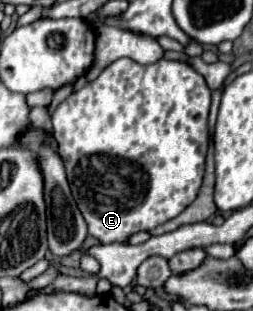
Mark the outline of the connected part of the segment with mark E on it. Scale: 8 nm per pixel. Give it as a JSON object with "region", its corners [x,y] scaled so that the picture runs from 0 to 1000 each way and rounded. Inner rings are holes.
{"region":[[[502,183],[447,196],[431,215],[407,222],[407,235],[375,260],[289,293],[257,325],[241,325],[225,338],[225,350],[202,370],[217,447],[233,460],[233,498],[249,511],[289,633],[296,633],[304,666],[352,723],[352,756],[383,762],[399,781],[486,781],[526,749],[589,743],[589,736],[700,698],[731,666],[747,666],[763,653],[763,640],[779,633],[779,614],[794,601],[802,556],[810,556],[810,498],[818,498],[818,466],[826,466],[826,415],[818,415],[826,344],[834,344],[834,286],[818,280],[802,241],[779,235],[747,203],[628,190],[597,209],[557,209],[557,203],[502,190]]]}

